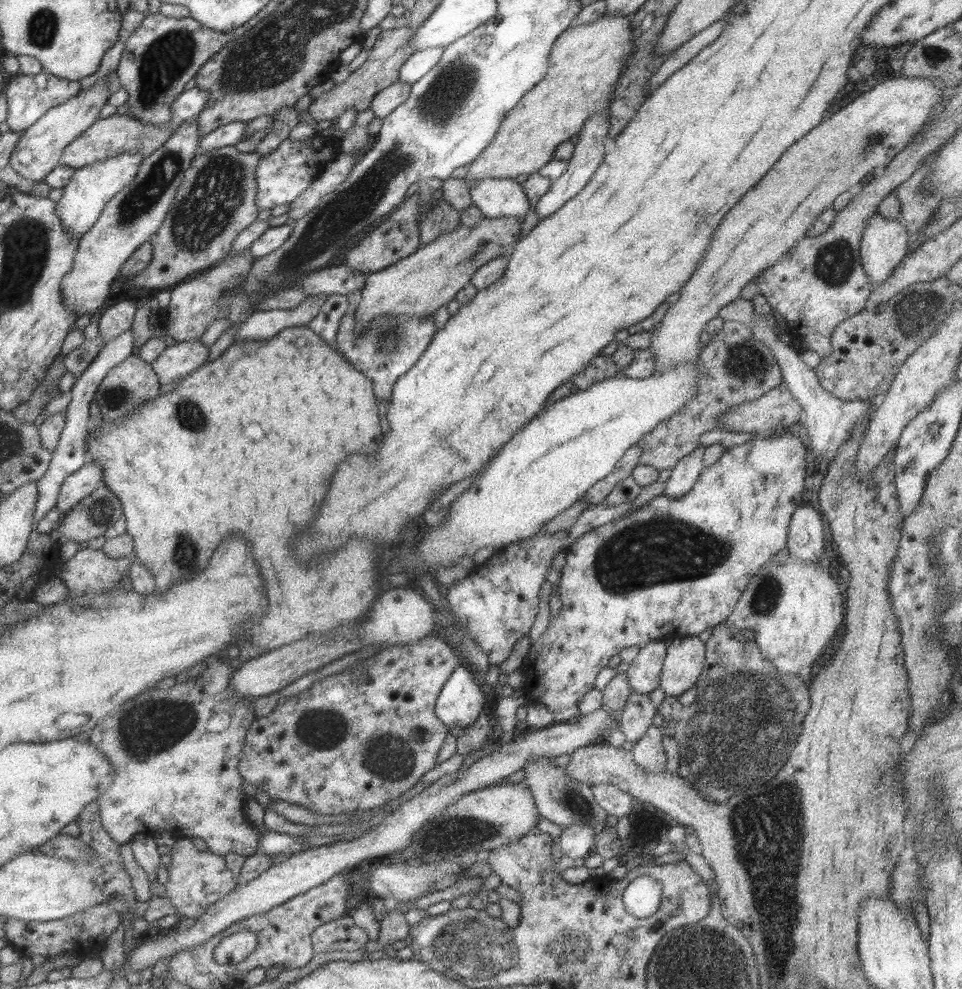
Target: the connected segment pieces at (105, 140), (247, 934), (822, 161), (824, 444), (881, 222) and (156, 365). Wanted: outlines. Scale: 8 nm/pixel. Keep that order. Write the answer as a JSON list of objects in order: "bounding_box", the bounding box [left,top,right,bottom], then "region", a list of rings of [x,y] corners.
[{"bounding_box":[59,112,183,169],"region":[[[127,112],[122,114],[114,113],[103,119],[97,118],[89,128],[86,128],[79,136],[76,136],[75,140],[67,144],[67,147],[63,148],[59,163],[78,169],[117,156],[119,153],[139,153],[144,159],[155,152],[157,148],[163,147],[163,144],[167,143],[169,136],[183,123],[169,122],[166,125],[156,127],[151,123],[139,122],[134,116],[128,115]]]},{"bounding_box":[213,930,257,965],"region":[[[240,930],[222,938],[213,951],[215,962],[221,965],[234,965],[247,958],[255,948],[257,937],[250,930]]]},{"bounding_box":[649,78,943,375],"region":[[[889,78],[885,84],[875,84],[869,92],[855,98],[851,104],[835,112],[815,126],[807,136],[791,144],[787,152],[781,154],[777,164],[773,164],[771,174],[767,172],[755,190],[751,188],[745,196],[721,220],[719,230],[714,233],[713,240],[707,245],[703,258],[697,268],[691,273],[687,283],[680,291],[680,297],[668,307],[667,312],[660,320],[660,327],[652,331],[649,350],[656,358],[652,375],[665,372],[668,368],[679,363],[697,364],[699,333],[704,330],[704,324],[716,316],[717,311],[725,304],[735,302],[741,290],[762,270],[769,268],[794,246],[797,239],[805,237],[804,232],[810,227],[811,221],[823,209],[829,208],[838,194],[858,188],[858,183],[865,174],[879,171],[891,158],[898,154],[911,141],[911,136],[924,126],[940,100],[943,93],[943,80],[937,78]]]},{"bounding_box":[748,312,874,461],"region":[[[753,312],[752,321],[748,329],[755,340],[761,342],[763,346],[768,346],[779,367],[782,380],[784,380],[783,384],[801,406],[803,412],[803,419],[801,420],[803,437],[806,441],[810,442],[812,450],[817,454],[816,456],[826,458],[830,461],[830,458],[835,456],[836,450],[848,437],[852,426],[861,419],[869,418],[874,407],[869,402],[869,399],[841,400],[836,399],[831,393],[828,393],[819,384],[814,369],[810,369],[801,361],[799,357],[800,352],[793,349],[789,344],[779,341],[773,333],[771,325],[765,321],[763,315],[756,315]]]},{"bounding_box":[859,210,908,290],"region":[[[878,210],[871,213],[862,228],[859,239],[859,256],[862,269],[870,282],[870,290],[875,290],[883,281],[886,281],[900,260],[908,252],[908,234],[901,218],[885,218]]]},{"bounding_box":[150,339,208,388],"region":[[[192,339],[166,346],[150,365],[159,384],[165,388],[198,369],[207,354],[208,348],[200,343],[200,339]]]}]

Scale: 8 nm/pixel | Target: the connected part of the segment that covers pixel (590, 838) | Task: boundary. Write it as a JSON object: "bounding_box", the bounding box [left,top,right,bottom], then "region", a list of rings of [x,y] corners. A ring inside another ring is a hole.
{"bounding_box":[558,823,594,859],"region":[[[573,823],[563,827],[558,837],[563,856],[569,858],[585,859],[594,844],[594,830],[587,823]]]}

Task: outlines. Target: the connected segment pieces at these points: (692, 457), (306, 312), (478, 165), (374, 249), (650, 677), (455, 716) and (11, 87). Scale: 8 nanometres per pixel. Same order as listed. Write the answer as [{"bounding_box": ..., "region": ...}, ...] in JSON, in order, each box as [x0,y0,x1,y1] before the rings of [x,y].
[{"bounding_box":[662,446,704,498],"region":[[[704,446],[695,447],[689,454],[682,456],[670,469],[670,476],[665,480],[662,496],[681,498],[695,485],[695,481],[703,470],[702,463]]]},{"bounding_box":[233,294,326,341],"region":[[[326,294],[305,297],[295,308],[253,311],[237,327],[233,341],[267,340],[282,328],[306,326],[324,304]]]},{"bounding_box":[463,14,634,188],"region":[[[601,14],[591,24],[581,26],[570,26],[565,30],[551,46],[549,51],[547,73],[543,79],[529,89],[517,104],[507,112],[506,117],[501,121],[495,137],[491,143],[483,149],[479,156],[467,166],[467,173],[463,180],[468,188],[482,178],[510,178],[514,179],[519,174],[531,175],[537,173],[553,158],[555,148],[573,134],[578,134],[592,114],[608,108],[612,92],[619,81],[621,70],[625,67],[627,59],[631,56],[634,42],[631,38],[630,17],[609,16]]]},{"bounding_box":[343,193,421,275],"region":[[[414,193],[407,199],[403,200],[401,204],[393,211],[387,220],[381,222],[374,230],[371,230],[367,236],[361,238],[351,246],[350,250],[345,252],[343,262],[350,270],[361,272],[365,275],[383,270],[386,266],[409,256],[412,252],[421,246],[419,231],[418,231],[418,216],[421,212],[421,202],[418,200],[417,193]]]},{"bounding_box":[624,640,666,694],"region":[[[660,640],[640,647],[624,675],[635,692],[649,694],[658,688],[666,647]]]},{"bounding_box":[434,665,485,729],"region":[[[457,665],[438,692],[434,702],[434,713],[449,729],[469,726],[472,722],[475,722],[475,719],[481,712],[481,708],[483,708],[485,696],[483,696],[482,687],[480,684],[475,683],[473,677],[474,675],[469,670],[466,670],[461,665]]]},{"bounding_box":[3,72,80,132],"region":[[[47,72],[39,74],[10,76],[7,79],[3,94],[6,96],[8,113],[6,123],[13,132],[22,132],[30,127],[44,112],[50,108],[67,102],[80,91],[80,84],[77,81],[61,79]]]}]

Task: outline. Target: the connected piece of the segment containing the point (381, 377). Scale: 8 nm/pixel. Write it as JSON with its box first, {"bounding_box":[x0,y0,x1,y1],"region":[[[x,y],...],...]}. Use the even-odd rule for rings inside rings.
{"bounding_box":[333,308,436,403],"region":[[[354,308],[347,310],[338,318],[333,346],[357,370],[360,370],[371,382],[377,403],[390,401],[393,383],[411,368],[412,364],[423,354],[435,334],[436,328],[432,316],[406,317],[405,315],[377,315],[370,325],[359,334],[354,329]]]}

